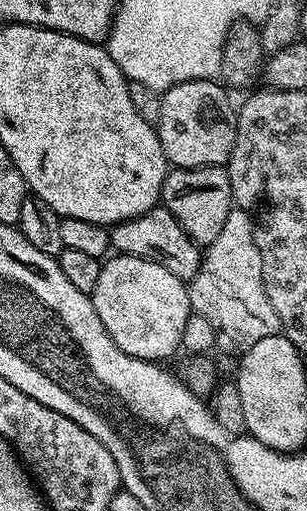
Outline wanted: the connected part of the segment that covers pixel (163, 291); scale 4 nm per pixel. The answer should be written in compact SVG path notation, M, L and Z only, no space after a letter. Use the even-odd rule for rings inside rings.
M113 254L102 263L99 282L91 294L95 314L99 314L99 322L111 334L115 346L127 354L140 360L165 362L165 359L181 348L183 338L183 325L187 322L191 311L189 306L189 289L186 281L175 278L171 270L163 270L159 262L151 262L147 258L135 258Z

